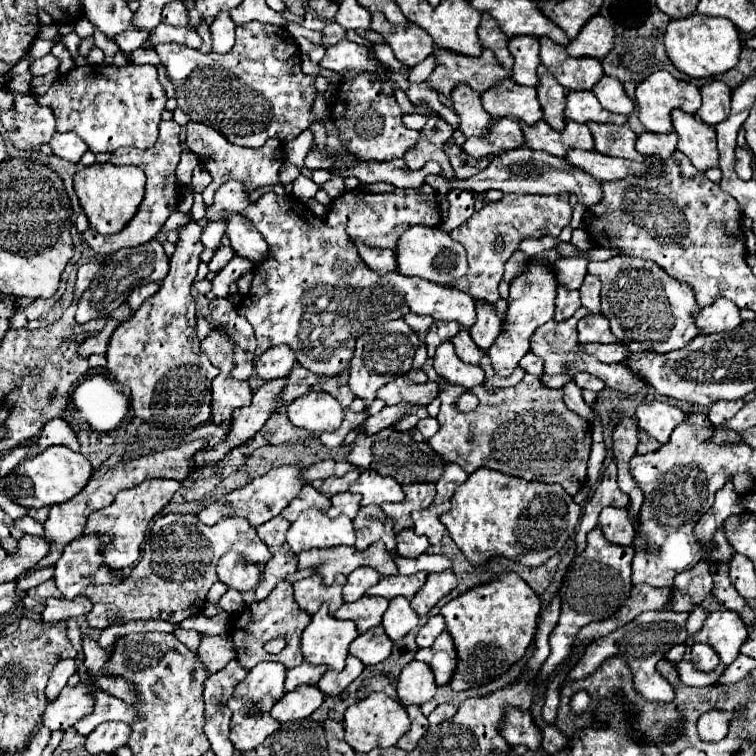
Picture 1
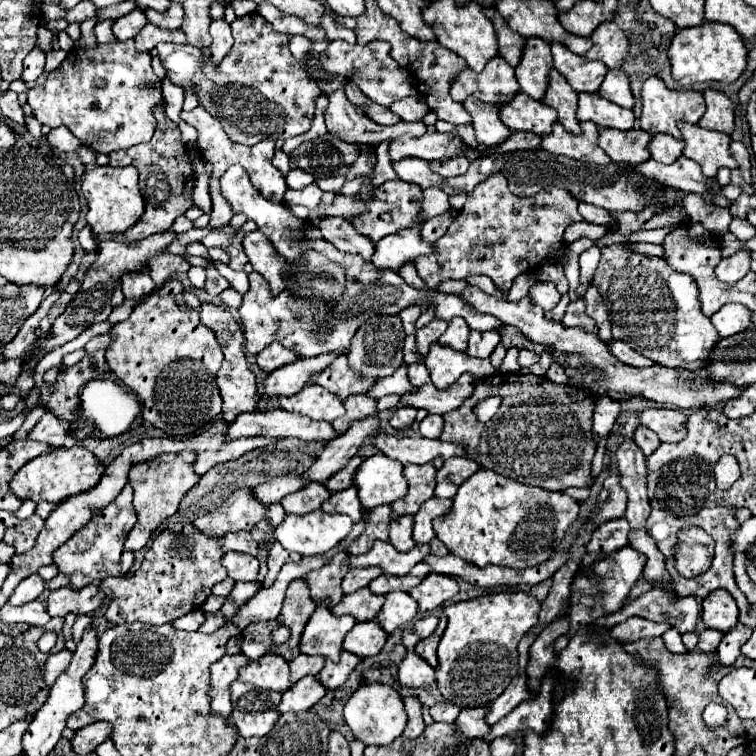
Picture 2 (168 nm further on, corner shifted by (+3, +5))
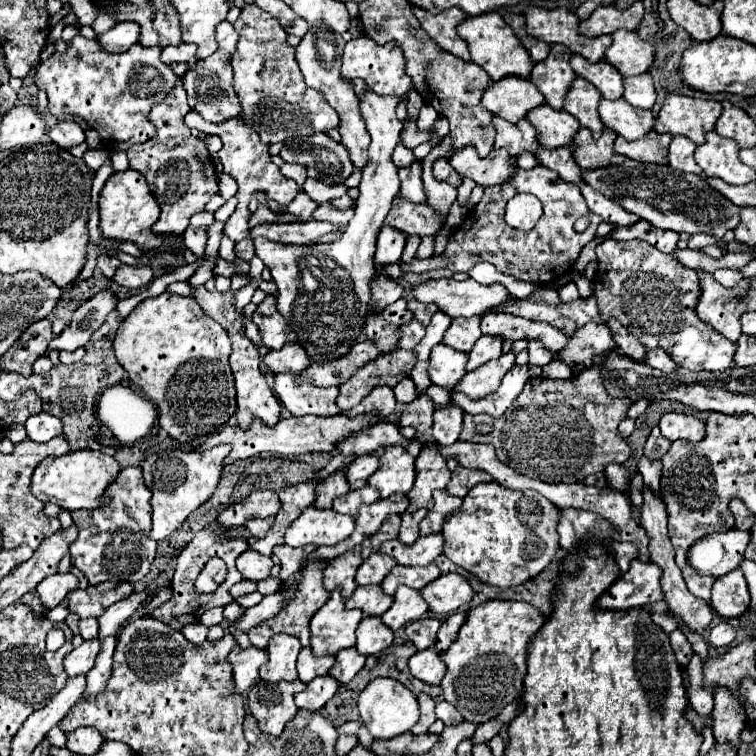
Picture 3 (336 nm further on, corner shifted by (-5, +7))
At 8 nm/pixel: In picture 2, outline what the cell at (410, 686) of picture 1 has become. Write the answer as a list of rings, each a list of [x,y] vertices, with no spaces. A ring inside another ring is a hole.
[[[408,651],[408,655],[402,659],[398,667],[398,681],[406,687],[430,687],[434,683],[434,669],[414,651]]]

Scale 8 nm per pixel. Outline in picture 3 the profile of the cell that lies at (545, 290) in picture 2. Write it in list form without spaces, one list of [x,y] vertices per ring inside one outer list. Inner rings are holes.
[[[568,283],[568,285],[560,287],[560,289],[558,289],[558,293],[560,293],[562,303],[570,303],[570,301],[574,301],[574,299],[578,299],[578,297],[580,297],[580,295],[578,295],[578,287],[576,287],[574,283]]]

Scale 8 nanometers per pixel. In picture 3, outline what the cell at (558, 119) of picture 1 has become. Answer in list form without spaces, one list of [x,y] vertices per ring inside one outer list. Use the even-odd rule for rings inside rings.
[[[578,77],[572,83],[572,91],[568,91],[568,101],[566,101],[566,111],[580,119],[582,127],[588,127],[594,137],[600,137],[604,131],[604,123],[598,115],[598,103],[602,99],[602,93],[588,83],[586,79]]]

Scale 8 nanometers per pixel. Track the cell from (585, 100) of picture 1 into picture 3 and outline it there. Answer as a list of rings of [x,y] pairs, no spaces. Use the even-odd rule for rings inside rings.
[[[602,99],[598,111],[600,111],[604,125],[628,141],[644,137],[648,131],[654,129],[654,123],[656,123],[652,111],[636,109],[624,99],[620,101]]]

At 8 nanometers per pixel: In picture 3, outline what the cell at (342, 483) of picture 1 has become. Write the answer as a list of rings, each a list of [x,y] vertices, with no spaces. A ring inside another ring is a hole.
[[[362,455],[358,457],[350,469],[348,469],[348,475],[350,475],[350,487],[352,489],[360,489],[368,483],[368,477],[378,469],[378,457],[376,455]]]

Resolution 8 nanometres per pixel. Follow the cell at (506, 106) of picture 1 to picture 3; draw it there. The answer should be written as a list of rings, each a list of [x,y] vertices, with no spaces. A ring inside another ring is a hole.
[[[542,105],[528,115],[528,121],[536,129],[536,137],[540,145],[548,151],[558,147],[570,147],[574,143],[574,135],[580,129],[580,121],[566,111],[556,111],[550,105]]]

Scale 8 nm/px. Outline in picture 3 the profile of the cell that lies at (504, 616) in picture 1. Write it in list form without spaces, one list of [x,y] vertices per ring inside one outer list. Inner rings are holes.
[[[488,601],[468,611],[458,639],[442,655],[448,673],[442,679],[442,691],[466,721],[476,725],[496,719],[506,705],[522,693],[526,675],[526,647],[532,635],[544,625],[540,611],[522,601]]]

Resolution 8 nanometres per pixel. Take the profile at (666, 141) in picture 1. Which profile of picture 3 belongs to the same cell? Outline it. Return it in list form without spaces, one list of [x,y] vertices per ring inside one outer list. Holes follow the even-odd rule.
[[[676,135],[670,145],[670,157],[668,157],[670,167],[686,173],[702,173],[702,169],[694,161],[694,151],[696,151],[696,145],[692,141],[688,141],[682,135]]]

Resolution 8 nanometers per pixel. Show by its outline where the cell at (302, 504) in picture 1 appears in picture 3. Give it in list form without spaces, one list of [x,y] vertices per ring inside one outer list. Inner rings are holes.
[[[338,471],[338,473],[332,473],[330,477],[326,477],[318,489],[316,489],[316,501],[312,503],[314,507],[318,509],[328,509],[332,507],[332,501],[340,495],[346,495],[350,491],[350,485],[346,481],[346,473],[344,471]]]

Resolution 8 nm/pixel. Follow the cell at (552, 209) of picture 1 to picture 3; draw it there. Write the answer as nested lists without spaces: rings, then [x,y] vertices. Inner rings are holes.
[[[538,165],[530,171],[520,169],[520,173],[516,173],[516,177],[508,181],[508,185],[496,185],[496,189],[484,189],[480,203],[468,213],[466,221],[458,229],[454,229],[448,247],[442,255],[430,259],[412,259],[410,263],[400,261],[400,267],[404,269],[404,273],[426,273],[442,267],[448,267],[450,271],[468,273],[476,263],[488,261],[498,271],[512,275],[518,281],[546,285],[572,269],[582,247],[594,239],[596,227],[600,223],[602,219],[590,213],[578,185],[564,183],[556,171]],[[518,193],[532,193],[544,205],[544,215],[540,217],[540,221],[532,231],[512,229],[504,221],[504,207],[508,199],[512,199]],[[582,215],[590,217],[590,227],[584,233],[576,233],[574,221]]]

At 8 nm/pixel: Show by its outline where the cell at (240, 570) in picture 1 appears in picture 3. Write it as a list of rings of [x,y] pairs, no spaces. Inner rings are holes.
[[[246,549],[238,559],[236,559],[236,569],[242,573],[244,579],[250,579],[250,581],[262,581],[270,575],[270,569],[272,569],[272,559],[270,557],[264,557],[260,555],[258,551],[252,551],[252,549]]]

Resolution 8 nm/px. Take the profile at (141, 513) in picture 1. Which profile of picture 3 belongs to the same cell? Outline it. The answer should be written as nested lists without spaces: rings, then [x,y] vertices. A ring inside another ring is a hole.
[[[218,445],[210,451],[204,453],[186,453],[180,449],[170,449],[170,451],[158,451],[152,453],[144,459],[142,469],[144,469],[144,481],[148,485],[148,489],[154,493],[152,495],[152,531],[150,537],[156,541],[166,539],[174,529],[178,529],[186,517],[198,509],[200,505],[204,505],[216,485],[220,483],[222,477],[222,469],[224,469],[224,459],[228,457],[232,445]]]

